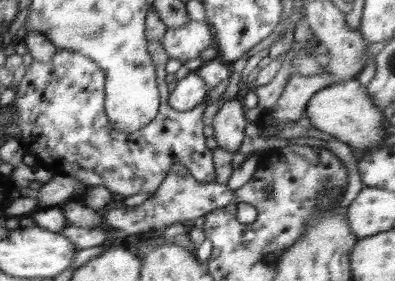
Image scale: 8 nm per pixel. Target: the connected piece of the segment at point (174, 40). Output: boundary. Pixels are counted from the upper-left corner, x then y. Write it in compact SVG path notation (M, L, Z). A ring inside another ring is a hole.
M190 21L180 28L167 28L163 45L169 58L188 62L214 44L214 31L207 21Z

